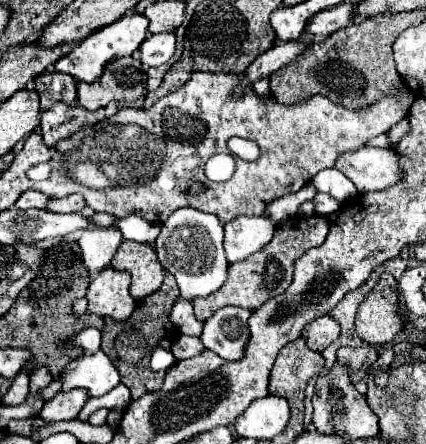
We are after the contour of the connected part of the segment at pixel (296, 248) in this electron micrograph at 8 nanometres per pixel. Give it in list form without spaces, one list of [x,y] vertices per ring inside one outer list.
[[[295,215],[293,221],[289,221],[289,225],[279,225],[273,239],[269,241],[269,245],[265,245],[257,253],[249,255],[245,261],[229,265],[229,277],[227,277],[225,285],[219,291],[215,291],[213,295],[209,295],[205,299],[195,299],[193,301],[195,317],[201,323],[205,323],[217,309],[227,307],[227,305],[235,305],[235,307],[255,311],[265,301],[281,295],[293,281],[293,263],[305,251],[309,251],[311,247],[321,245],[325,241],[325,237],[327,237],[327,231],[329,231],[329,221],[319,219],[317,215],[313,215],[313,217]]]

